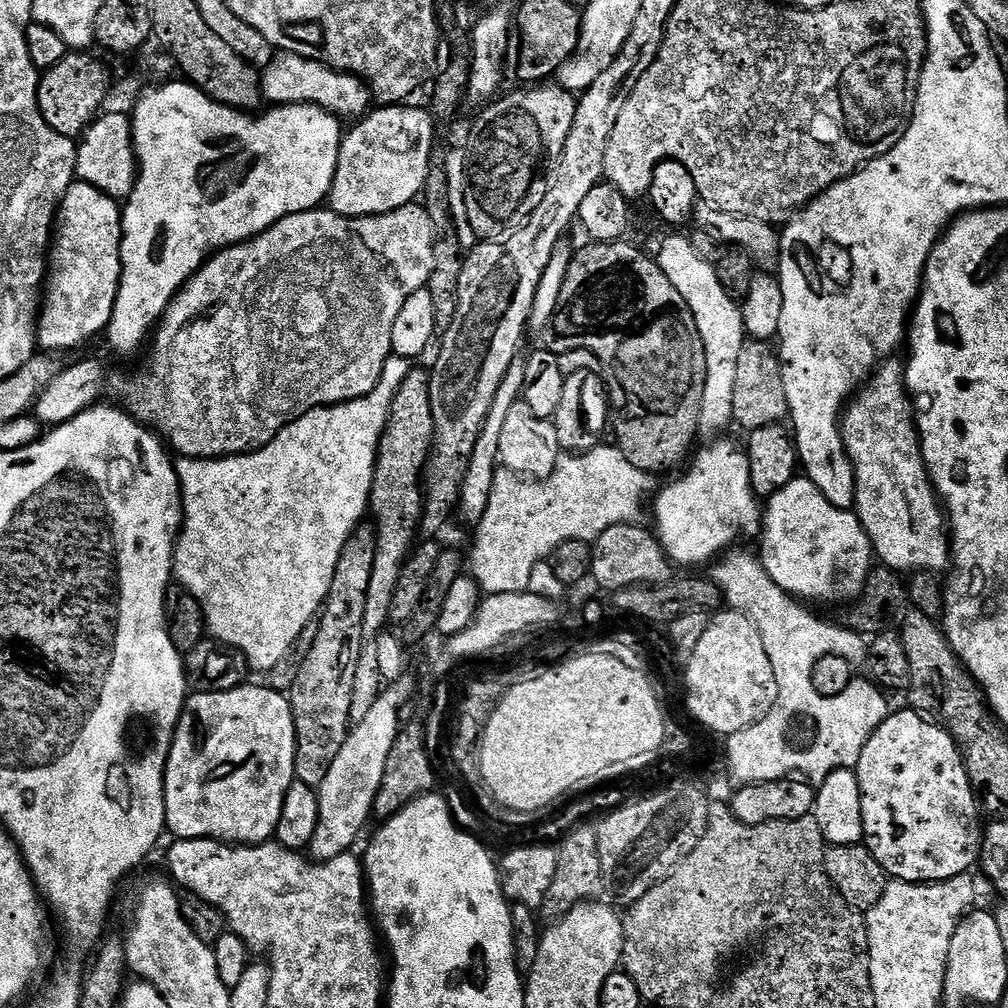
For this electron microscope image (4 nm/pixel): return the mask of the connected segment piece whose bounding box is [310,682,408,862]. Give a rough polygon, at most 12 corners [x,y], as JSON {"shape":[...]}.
{"shape":[[403,683],[352,724],[318,789],[313,861],[351,853],[402,727]]}

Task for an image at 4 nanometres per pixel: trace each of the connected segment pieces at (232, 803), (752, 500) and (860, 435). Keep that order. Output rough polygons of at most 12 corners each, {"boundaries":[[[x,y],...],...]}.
{"boundaries":[[[192,692],[164,771],[176,840],[262,844],[296,780],[292,702]],[[720,440],[655,493],[676,566],[759,537],[747,451]],[[903,359],[848,401],[840,432],[875,559],[940,574],[950,529]]]}

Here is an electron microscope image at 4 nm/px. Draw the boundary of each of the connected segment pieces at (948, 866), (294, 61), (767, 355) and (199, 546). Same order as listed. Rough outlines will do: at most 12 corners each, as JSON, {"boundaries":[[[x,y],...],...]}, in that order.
{"boundaries":[[[893,711],[854,769],[893,880],[971,873],[981,805],[951,734]],[[293,52],[259,73],[269,105],[368,116],[374,97],[348,72]],[[745,339],[732,419],[744,430],[789,419],[771,343]],[[409,361],[175,461],[175,583],[271,673],[369,511]]]}

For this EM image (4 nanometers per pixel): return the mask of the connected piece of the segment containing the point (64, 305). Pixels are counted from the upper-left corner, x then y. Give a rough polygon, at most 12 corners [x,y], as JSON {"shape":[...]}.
{"shape":[[77,179],[46,257],[41,349],[112,321],[124,217]]}

